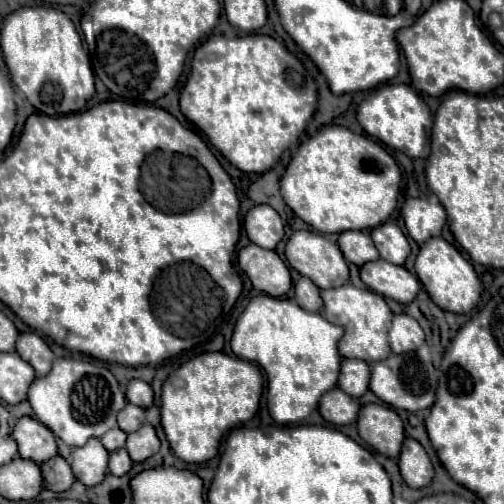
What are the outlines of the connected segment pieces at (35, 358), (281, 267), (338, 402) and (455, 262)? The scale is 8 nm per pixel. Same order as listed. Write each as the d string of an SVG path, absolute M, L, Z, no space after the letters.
M22 333L16 341L16 351L18 355L28 361L36 375L48 375L48 371L52 369L52 359L54 359L54 353L50 351L50 347L42 341L40 335L36 333Z
M250 243L244 249L240 249L238 265L248 275L254 289L264 291L272 297L282 297L292 287L288 267L274 251Z
M338 387L324 393L324 397L320 399L320 415L334 425L352 423L358 417L358 411L360 411L360 403Z
M442 237L428 239L428 243L424 243L420 247L420 253L416 255L414 269L416 269L418 279L426 287L426 293L430 295L430 299L440 309L457 314L466 314L478 305L480 293L482 293L482 283L480 283L474 267L472 267L472 263L454 245L450 245L446 239L442 239Z

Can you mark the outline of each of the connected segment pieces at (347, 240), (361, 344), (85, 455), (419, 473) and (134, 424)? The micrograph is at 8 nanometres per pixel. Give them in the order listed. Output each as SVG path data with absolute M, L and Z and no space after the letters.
M344 231L338 237L338 247L348 263L354 263L362 267L368 261L376 261L380 255L370 239L368 233L364 231Z
M346 283L342 287L322 291L322 299L324 299L324 319L344 327L344 335L338 343L338 353L342 357L364 359L366 363L376 363L390 355L388 327L392 323L392 311L386 305L382 295L370 289L358 289Z
M88 439L84 447L76 447L72 451L70 467L80 483L94 487L102 483L108 473L108 451L102 447L100 439Z
M406 439L402 443L402 453L398 457L398 467L402 473L402 479L412 489L422 489L430 485L434 477L434 467L424 451L424 447L416 439Z
M126 403L124 411L120 411L120 415L118 415L118 425L124 433L138 431L144 425L144 409L136 407L132 403Z

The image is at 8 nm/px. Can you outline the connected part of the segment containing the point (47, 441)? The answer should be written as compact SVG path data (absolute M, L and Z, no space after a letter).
M22 417L16 423L12 435L18 443L18 451L22 459L28 459L40 465L48 461L52 455L56 455L58 447L56 447L54 433L34 417Z

